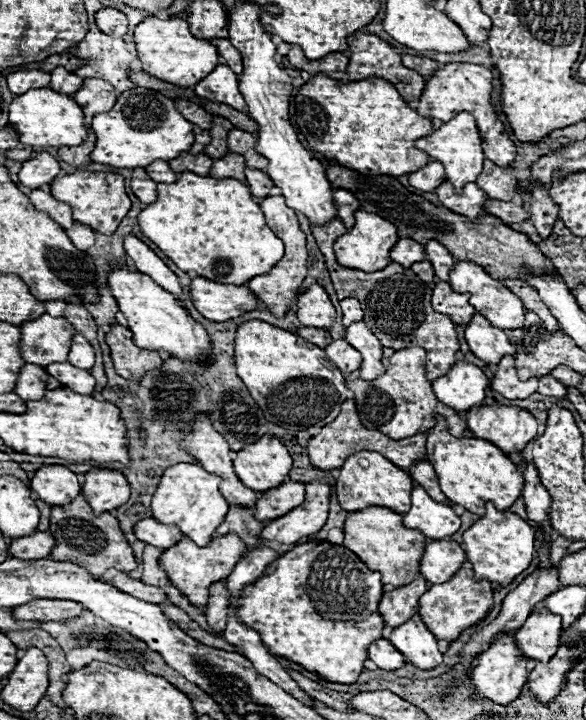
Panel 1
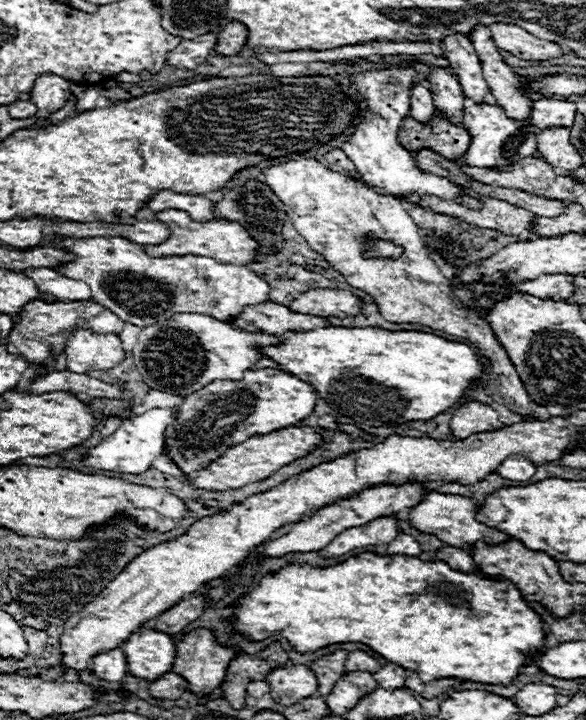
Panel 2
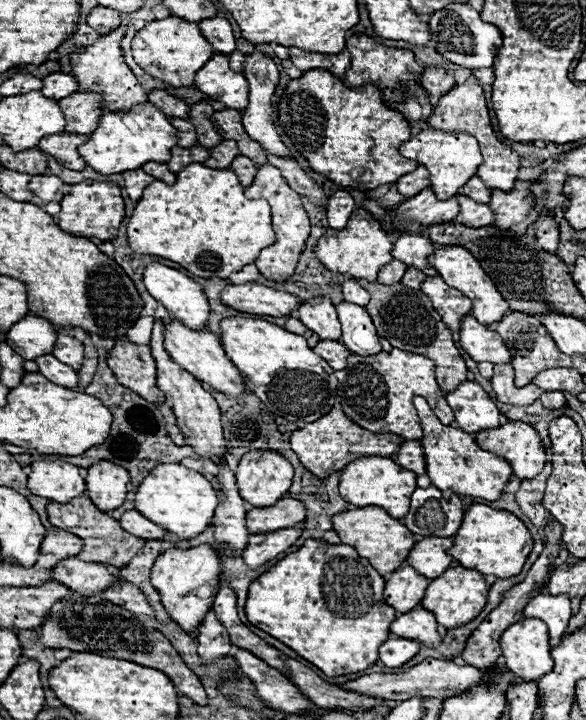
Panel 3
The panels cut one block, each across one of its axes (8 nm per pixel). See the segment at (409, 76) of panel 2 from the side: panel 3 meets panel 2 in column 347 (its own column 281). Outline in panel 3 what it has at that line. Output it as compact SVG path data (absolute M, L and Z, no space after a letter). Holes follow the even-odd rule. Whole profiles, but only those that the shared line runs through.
M254 52L254 54L248 54L246 56L246 62L244 62L244 76L250 84L250 104L246 108L246 114L242 116L242 124L246 128L246 132L250 134L250 138L254 138L256 142L260 142L260 146L272 154L282 154L282 156L290 156L290 150L282 144L276 128L274 128L274 122L272 122L272 94L274 94L274 88L278 84L278 66L272 58L260 54L260 52Z

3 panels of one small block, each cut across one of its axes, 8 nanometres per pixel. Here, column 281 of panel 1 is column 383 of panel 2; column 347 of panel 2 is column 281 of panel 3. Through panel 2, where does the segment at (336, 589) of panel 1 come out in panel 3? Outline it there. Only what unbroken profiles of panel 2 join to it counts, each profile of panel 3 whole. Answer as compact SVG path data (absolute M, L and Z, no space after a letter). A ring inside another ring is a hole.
M306 540L298 552L288 554L252 582L244 610L250 624L290 646L326 676L370 668L378 660L378 648L384 666L400 668L418 654L420 644L388 638L396 610L382 600L384 584L386 580L352 546Z

